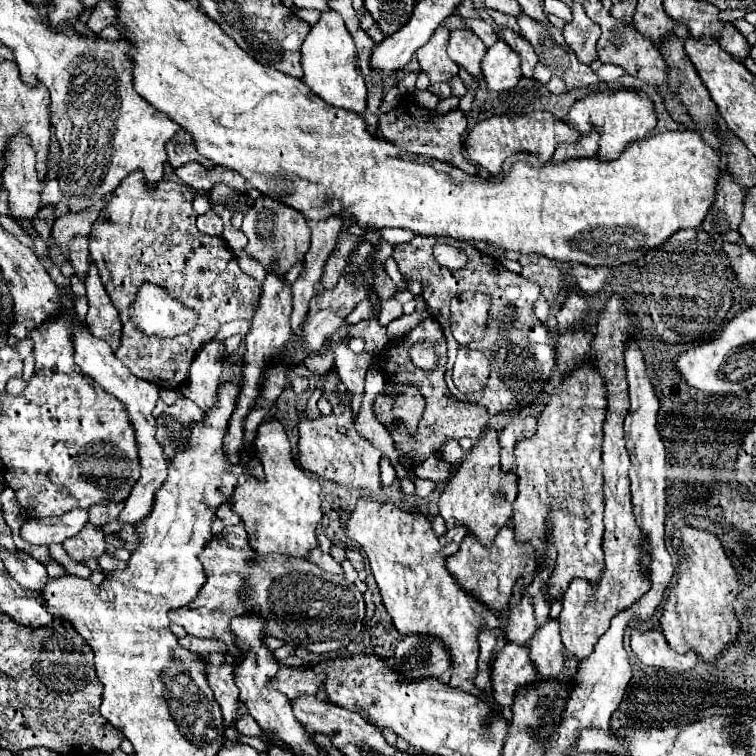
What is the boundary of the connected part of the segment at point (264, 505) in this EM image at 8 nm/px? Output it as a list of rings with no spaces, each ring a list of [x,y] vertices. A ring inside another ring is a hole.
[[[270,420],[260,424],[254,446],[256,446],[256,458],[264,466],[266,478],[256,480],[248,476],[246,482],[236,486],[232,500],[228,504],[242,518],[244,528],[250,536],[250,546],[258,554],[262,556],[286,554],[286,556],[308,558],[310,550],[318,548],[316,528],[318,522],[322,520],[320,482],[296,466],[292,458],[292,446],[280,422]]]

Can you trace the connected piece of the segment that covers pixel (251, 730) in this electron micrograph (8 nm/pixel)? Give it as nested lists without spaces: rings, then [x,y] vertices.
[[[244,714],[236,721],[236,727],[240,733],[246,736],[259,736],[262,733],[258,723],[249,714]]]

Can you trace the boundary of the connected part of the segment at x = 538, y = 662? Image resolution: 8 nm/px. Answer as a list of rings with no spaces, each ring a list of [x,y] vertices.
[[[548,620],[530,640],[530,662],[538,670],[540,680],[572,680],[578,662],[566,656],[560,640],[558,620]]]

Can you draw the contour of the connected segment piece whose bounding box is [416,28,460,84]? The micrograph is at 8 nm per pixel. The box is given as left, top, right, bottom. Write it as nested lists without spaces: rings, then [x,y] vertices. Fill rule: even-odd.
[[[438,28],[436,34],[422,46],[418,48],[416,56],[420,62],[420,70],[428,74],[430,84],[438,82],[450,82],[450,78],[458,76],[458,64],[450,60],[446,48],[448,48],[448,30]]]

